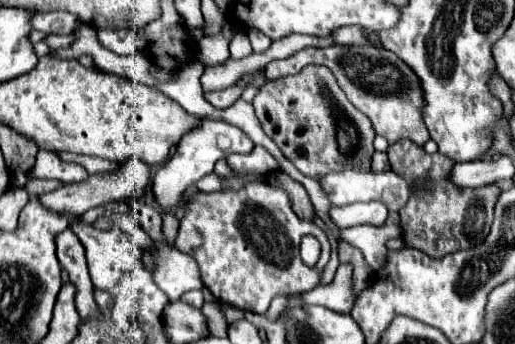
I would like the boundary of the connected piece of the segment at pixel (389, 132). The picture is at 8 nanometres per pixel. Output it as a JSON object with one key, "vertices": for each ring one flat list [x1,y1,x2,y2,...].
{"vertices":[[373,46,305,48,285,60,269,62,265,70,267,70,267,78,283,78,285,74,299,74,305,66,311,64,319,64,319,66,323,64,333,72,337,84,347,94,349,102,371,120,375,134,387,138,389,144,395,144,401,138,409,138,417,146,423,146,429,140,429,132,421,118,423,92,419,78,405,62,393,56,393,52]]}

